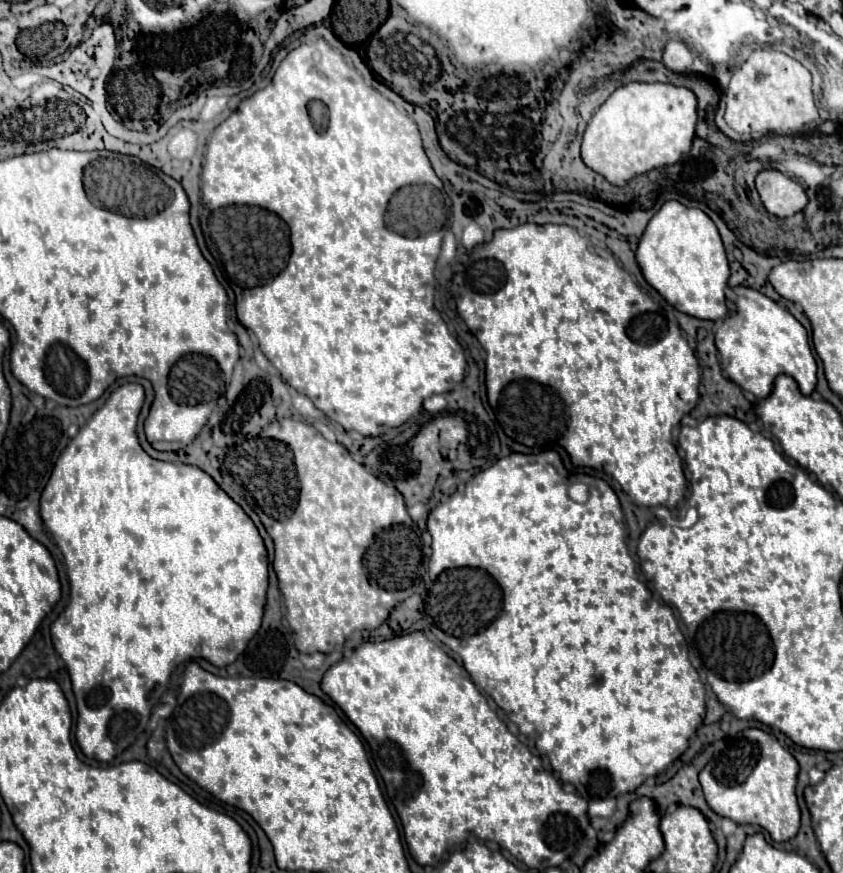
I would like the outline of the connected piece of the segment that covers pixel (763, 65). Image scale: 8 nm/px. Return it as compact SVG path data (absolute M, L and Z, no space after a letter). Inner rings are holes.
M753 51L747 61L733 71L729 85L723 89L725 121L737 133L775 133L797 135L817 125L817 107L811 93L811 73L795 59L779 51Z

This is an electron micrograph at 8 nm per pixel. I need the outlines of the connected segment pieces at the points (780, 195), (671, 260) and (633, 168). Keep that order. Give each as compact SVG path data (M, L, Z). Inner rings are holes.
M761 171L755 179L755 185L767 213L773 217L793 217L807 205L805 189L781 171Z
M665 201L647 223L635 259L645 281L677 311L711 321L727 315L725 287L729 279L729 263L723 255L723 243L715 223L701 209Z
M629 83L611 93L591 117L581 143L581 159L611 185L625 185L635 175L675 165L691 149L695 121L697 99L689 89L669 83Z

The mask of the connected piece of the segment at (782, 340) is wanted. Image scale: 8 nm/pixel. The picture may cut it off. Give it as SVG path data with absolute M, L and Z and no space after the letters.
M737 287L735 307L737 309L723 319L715 333L715 345L725 375L757 399L771 393L773 381L779 373L791 375L801 393L811 395L817 383L817 365L803 325L787 309L781 309L767 295L749 287Z

